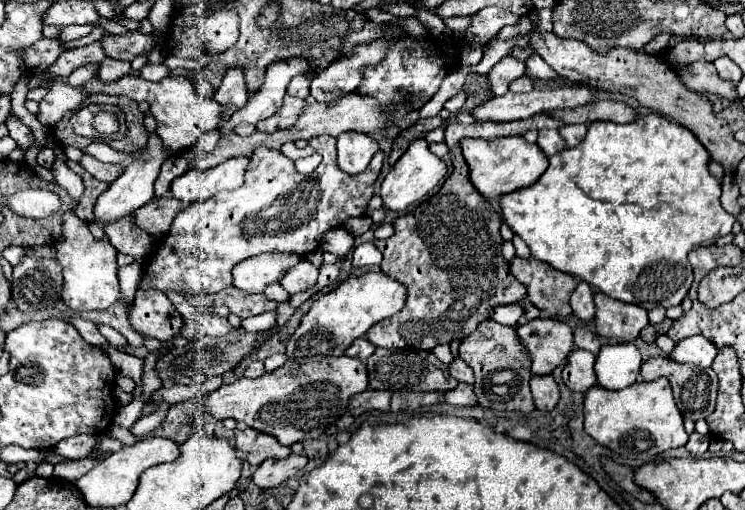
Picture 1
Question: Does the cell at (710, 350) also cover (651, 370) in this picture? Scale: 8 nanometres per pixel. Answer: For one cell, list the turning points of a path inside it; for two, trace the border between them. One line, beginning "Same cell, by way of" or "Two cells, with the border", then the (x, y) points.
Two cells, with the border (670, 355), (670, 357), (673, 360), (682, 363), (696, 364), (701, 368), (712, 367)

